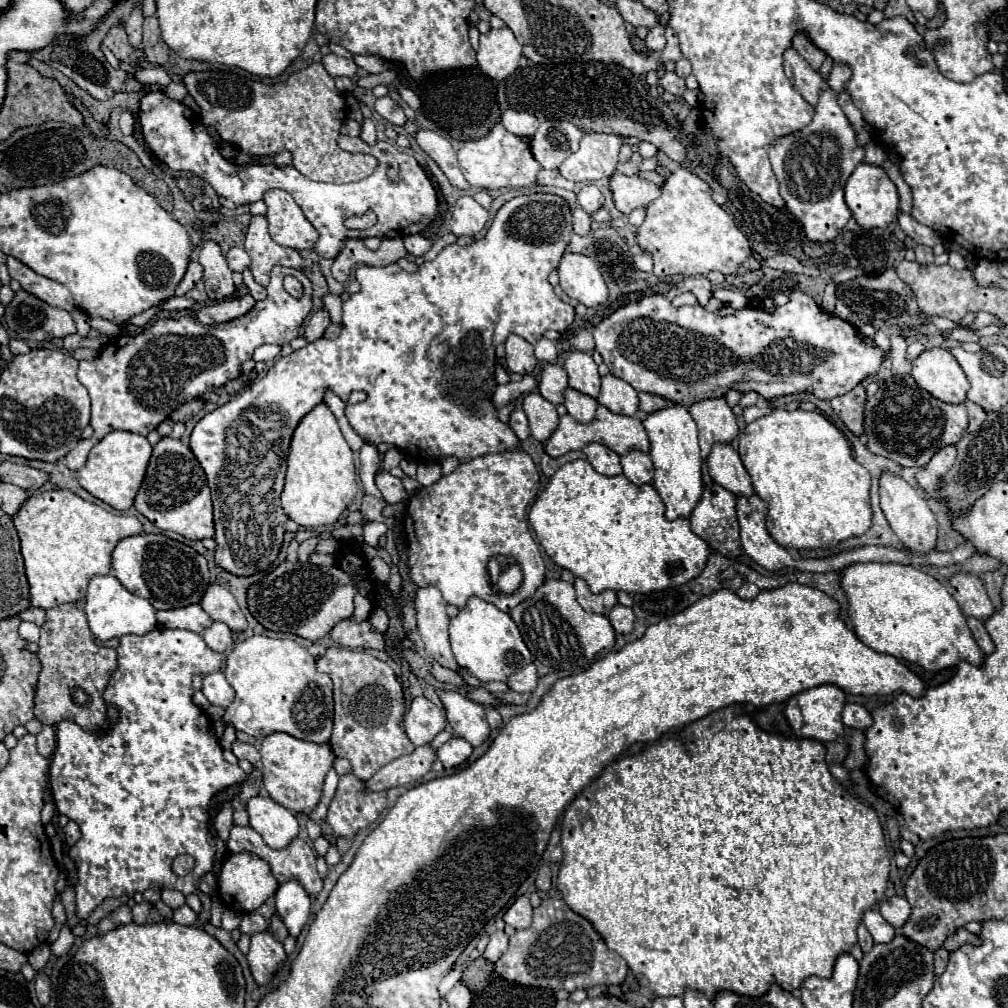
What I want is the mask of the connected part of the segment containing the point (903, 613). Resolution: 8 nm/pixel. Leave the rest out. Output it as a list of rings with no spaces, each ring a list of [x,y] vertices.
[[[856,563],[844,569],[842,587],[850,601],[848,605],[850,605],[854,633],[870,649],[894,655],[910,663],[918,663],[926,671],[942,671],[958,665],[960,661],[968,661],[976,667],[984,663],[984,653],[976,645],[964,613],[960,611],[954,597],[946,591],[946,587],[932,575],[912,565],[900,565],[900,563]]]

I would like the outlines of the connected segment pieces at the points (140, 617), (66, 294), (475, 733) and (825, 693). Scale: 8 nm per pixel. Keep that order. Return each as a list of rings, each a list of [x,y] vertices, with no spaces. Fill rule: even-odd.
[[[94,575],[88,583],[84,613],[90,623],[94,637],[106,641],[112,637],[122,637],[128,633],[144,635],[156,627],[156,609],[142,597],[130,593],[114,575]]]
[[[8,257],[6,265],[8,265],[8,271],[10,271],[10,277],[16,279],[22,285],[24,291],[36,295],[38,299],[42,299],[44,303],[48,303],[52,307],[58,307],[58,309],[64,309],[64,311],[70,311],[70,313],[76,309],[72,293],[62,283],[34,273],[28,265],[20,263],[14,257]]]
[[[438,689],[438,695],[446,707],[448,723],[454,729],[454,735],[466,739],[472,747],[482,745],[490,735],[484,707],[478,703],[472,703],[470,699],[466,699],[456,691]]]
[[[818,685],[814,689],[808,689],[808,691],[802,691],[794,697],[790,697],[784,707],[784,715],[786,715],[786,721],[790,723],[792,731],[796,733],[796,737],[828,743],[828,741],[836,741],[840,735],[844,735],[844,723],[840,719],[840,711],[844,705],[846,705],[846,697],[840,687]]]

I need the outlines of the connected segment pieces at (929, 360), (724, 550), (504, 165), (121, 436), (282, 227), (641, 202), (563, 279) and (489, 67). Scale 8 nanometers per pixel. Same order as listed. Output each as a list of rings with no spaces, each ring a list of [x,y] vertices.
[[[942,347],[926,349],[914,359],[914,381],[944,403],[964,403],[968,379],[956,359]]]
[[[712,483],[704,487],[702,499],[690,517],[692,531],[702,537],[712,551],[724,557],[740,555],[740,527],[736,519],[736,495]]]
[[[496,123],[486,137],[478,141],[466,141],[458,151],[458,163],[466,181],[472,187],[490,189],[490,191],[497,189],[497,194],[502,194],[506,188],[520,189],[522,195],[540,193],[536,191],[536,185],[539,185],[536,182],[536,175],[542,167],[530,151],[530,141],[526,137],[506,131],[502,123]]]
[[[112,431],[92,447],[86,465],[78,471],[80,485],[94,497],[112,505],[114,509],[126,511],[134,505],[134,497],[142,485],[150,455],[152,445],[146,437],[128,431]]]
[[[274,189],[264,195],[264,203],[268,205],[266,219],[270,223],[270,237],[282,245],[292,249],[314,249],[318,241],[318,231],[304,217],[302,209],[296,205],[290,193]]]
[[[614,173],[610,179],[610,187],[614,193],[616,209],[626,215],[636,207],[648,207],[648,203],[652,203],[652,199],[660,195],[660,187],[656,187],[652,181],[640,179],[638,175],[626,177]]]
[[[566,251],[560,265],[560,287],[586,307],[598,307],[608,299],[608,287],[594,259]]]
[[[508,27],[490,29],[480,35],[478,65],[492,79],[506,79],[516,71],[522,57],[522,45],[516,41],[514,33]]]

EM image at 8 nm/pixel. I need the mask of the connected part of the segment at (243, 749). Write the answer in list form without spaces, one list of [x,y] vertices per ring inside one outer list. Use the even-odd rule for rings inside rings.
[[[236,741],[236,743],[232,745],[232,753],[234,753],[238,759],[250,761],[252,765],[256,765],[256,763],[260,761],[258,749],[256,749],[254,745],[250,745],[250,743],[240,743],[240,741]]]

